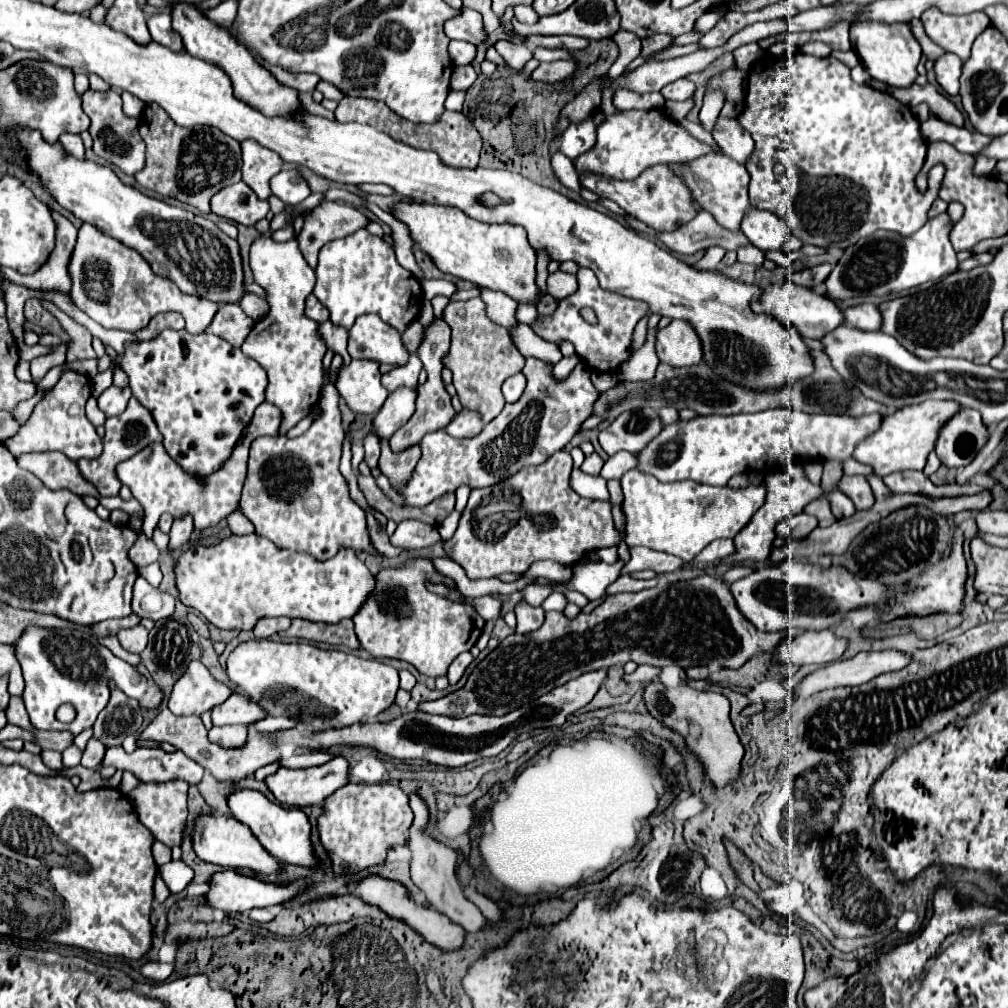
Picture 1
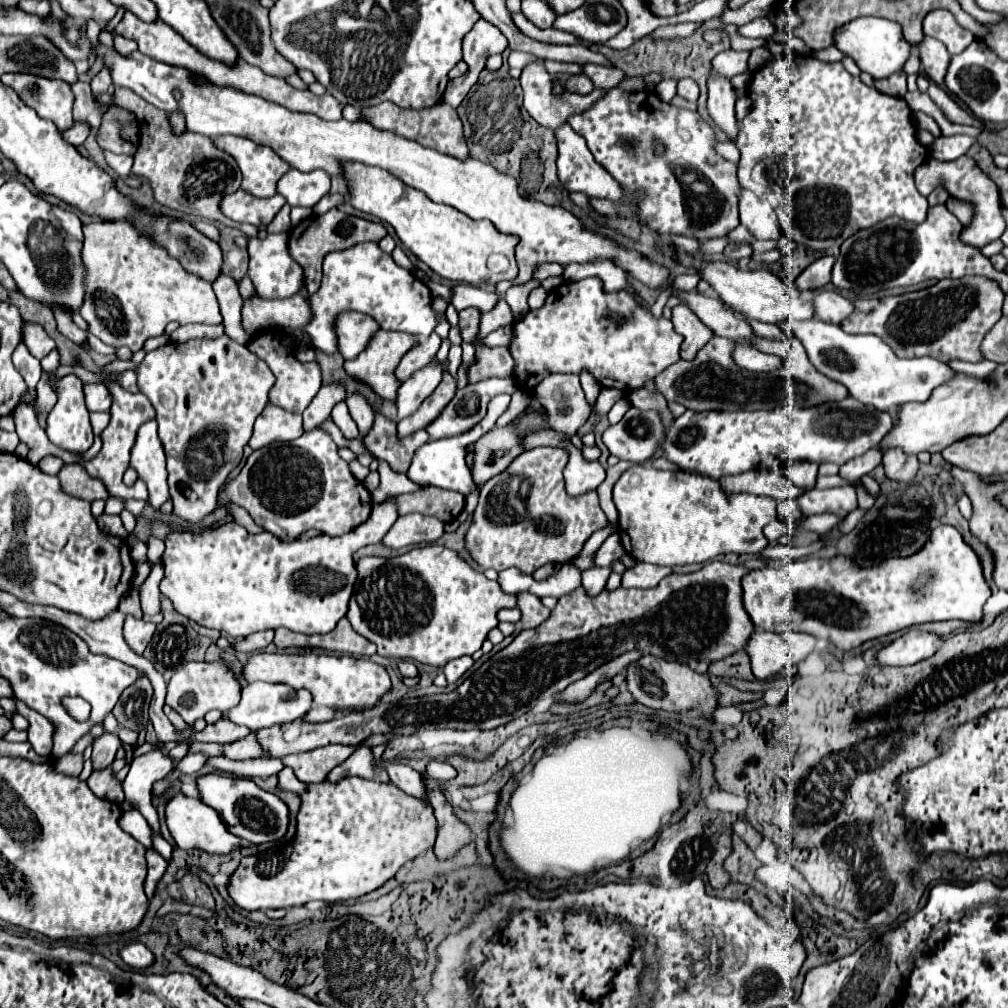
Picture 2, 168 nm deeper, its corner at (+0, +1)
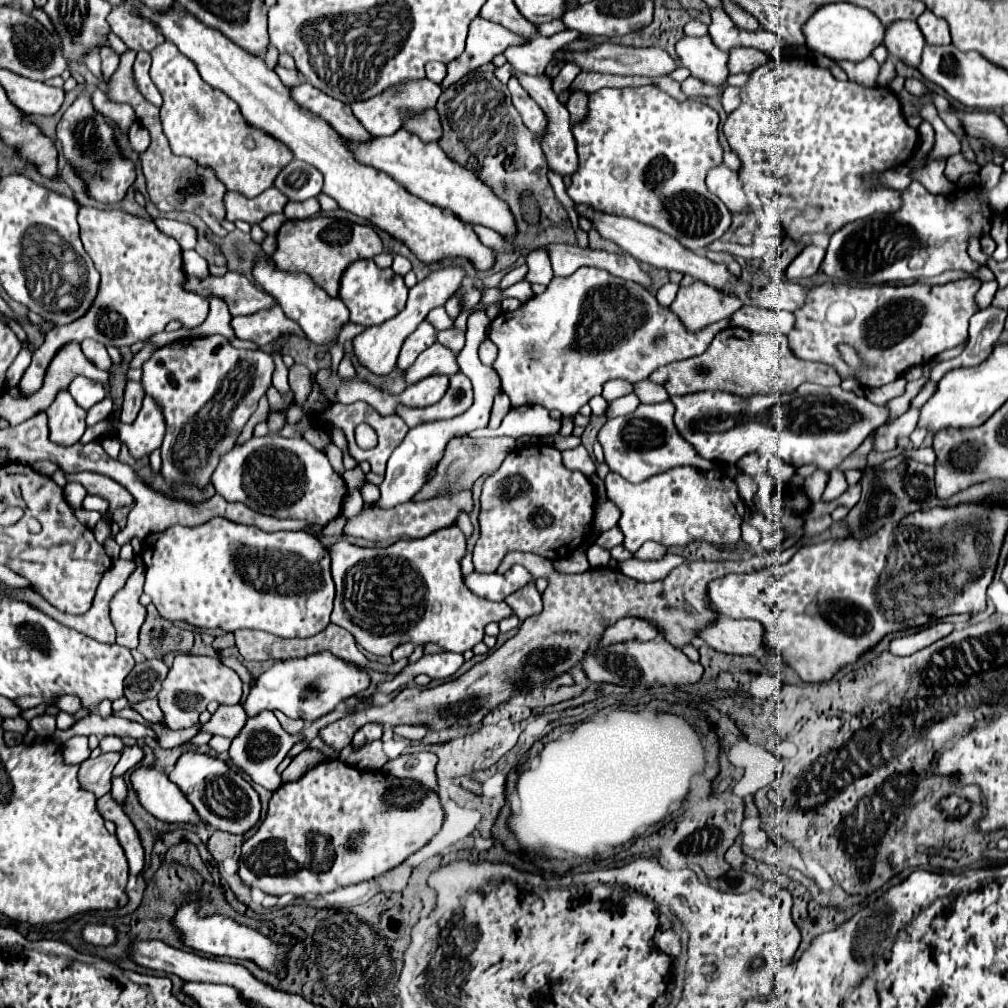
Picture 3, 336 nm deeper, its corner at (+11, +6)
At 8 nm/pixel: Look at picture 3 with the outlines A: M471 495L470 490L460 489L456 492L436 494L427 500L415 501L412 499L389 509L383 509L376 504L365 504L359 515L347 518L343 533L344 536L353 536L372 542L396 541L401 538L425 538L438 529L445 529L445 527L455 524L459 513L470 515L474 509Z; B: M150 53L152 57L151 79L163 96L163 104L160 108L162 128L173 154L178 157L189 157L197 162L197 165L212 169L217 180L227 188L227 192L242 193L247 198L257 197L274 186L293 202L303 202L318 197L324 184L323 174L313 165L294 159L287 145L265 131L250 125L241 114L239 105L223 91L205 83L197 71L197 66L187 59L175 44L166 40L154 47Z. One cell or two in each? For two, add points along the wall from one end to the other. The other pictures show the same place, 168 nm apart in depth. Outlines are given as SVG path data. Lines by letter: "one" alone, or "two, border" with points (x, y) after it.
A: one
B: two, border (293, 157), (276, 175), (273, 181), (274, 185)

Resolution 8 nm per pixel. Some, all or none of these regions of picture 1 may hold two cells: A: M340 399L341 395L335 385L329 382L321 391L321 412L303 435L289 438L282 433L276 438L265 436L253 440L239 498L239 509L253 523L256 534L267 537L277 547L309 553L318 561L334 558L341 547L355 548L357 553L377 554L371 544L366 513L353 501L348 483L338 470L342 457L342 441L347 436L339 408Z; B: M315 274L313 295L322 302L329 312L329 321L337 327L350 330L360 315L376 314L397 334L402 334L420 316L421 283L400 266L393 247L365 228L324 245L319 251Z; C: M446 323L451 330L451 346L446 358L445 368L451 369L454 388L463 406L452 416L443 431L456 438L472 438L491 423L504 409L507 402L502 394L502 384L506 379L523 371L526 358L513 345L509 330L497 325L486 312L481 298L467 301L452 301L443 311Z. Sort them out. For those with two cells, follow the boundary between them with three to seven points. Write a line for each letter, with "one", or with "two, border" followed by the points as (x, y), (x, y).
A: one
B: one
C: two, border (463, 408), (470, 407), (477, 410), (485, 423)

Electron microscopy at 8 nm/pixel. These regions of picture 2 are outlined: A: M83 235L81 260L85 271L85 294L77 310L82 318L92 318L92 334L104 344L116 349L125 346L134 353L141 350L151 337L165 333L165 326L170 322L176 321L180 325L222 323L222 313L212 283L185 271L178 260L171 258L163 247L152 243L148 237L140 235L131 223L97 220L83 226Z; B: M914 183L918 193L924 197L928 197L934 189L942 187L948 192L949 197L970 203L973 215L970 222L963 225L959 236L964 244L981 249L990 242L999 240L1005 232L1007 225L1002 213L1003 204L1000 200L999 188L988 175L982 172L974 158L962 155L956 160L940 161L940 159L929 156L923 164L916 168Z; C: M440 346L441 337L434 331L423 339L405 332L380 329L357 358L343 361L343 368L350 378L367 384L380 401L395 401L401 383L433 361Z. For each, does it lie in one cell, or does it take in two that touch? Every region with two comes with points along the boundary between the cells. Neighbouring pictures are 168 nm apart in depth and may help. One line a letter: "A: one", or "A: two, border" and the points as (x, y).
A: one
B: one
C: two, border (420, 338), (399, 359), (393, 369), (393, 375), (400, 383)

